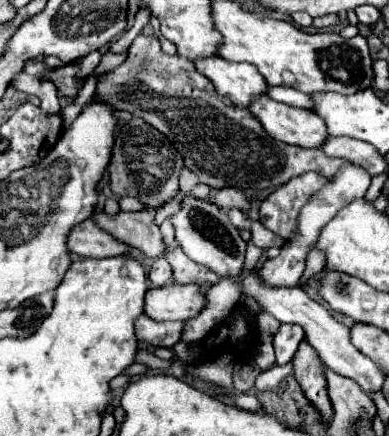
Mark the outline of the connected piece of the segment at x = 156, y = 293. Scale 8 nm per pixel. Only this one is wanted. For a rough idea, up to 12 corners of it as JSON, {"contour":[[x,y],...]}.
{"contour":[[170,283],[146,293],[154,321],[188,321],[206,307],[198,285]]}

